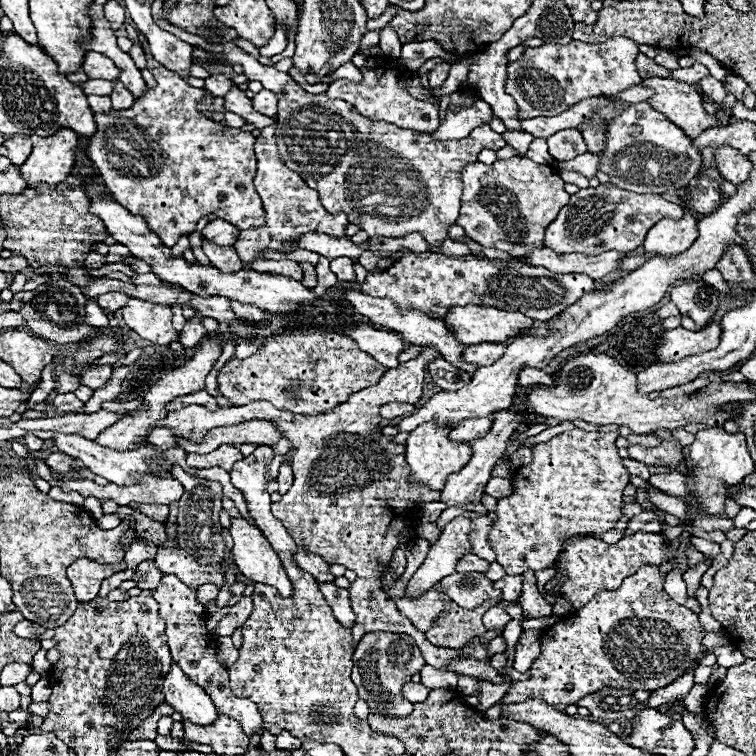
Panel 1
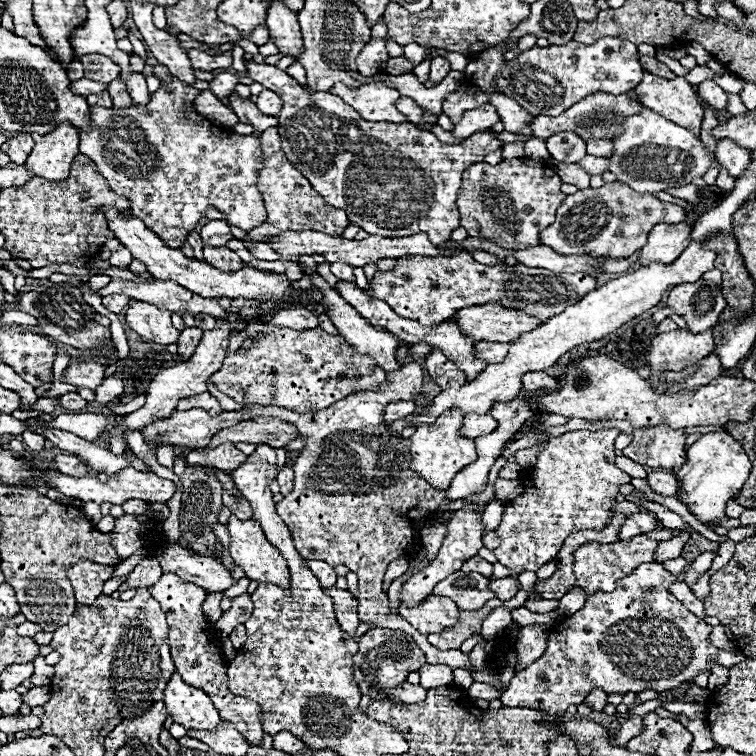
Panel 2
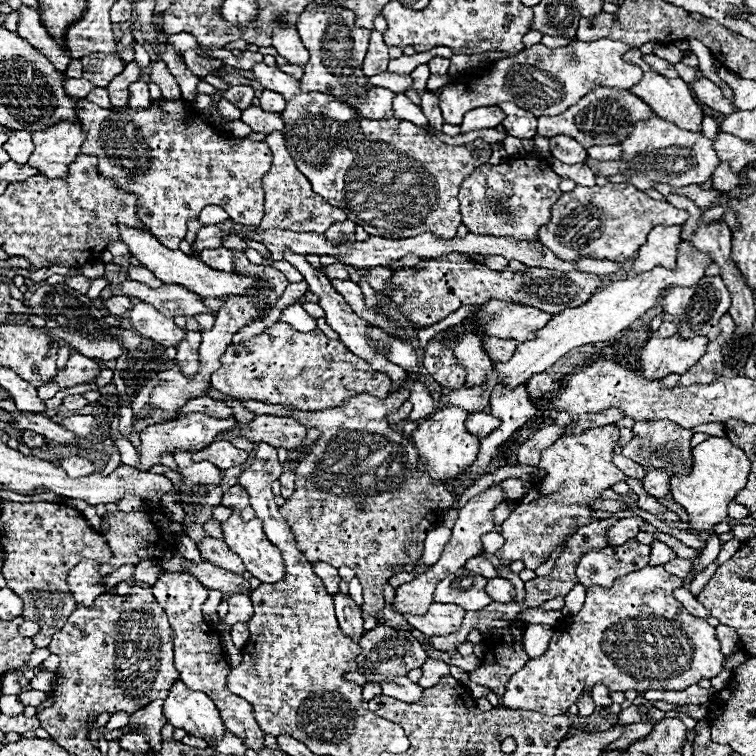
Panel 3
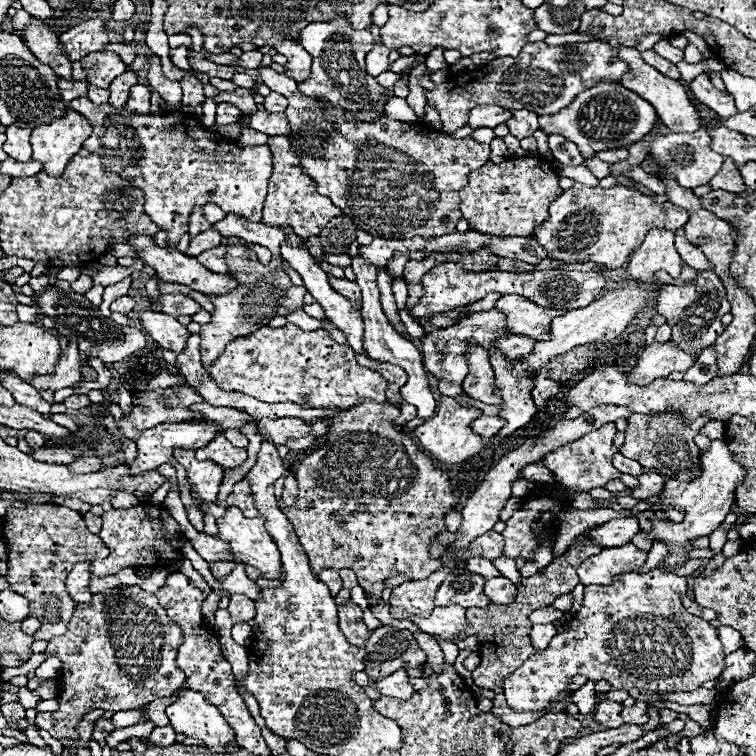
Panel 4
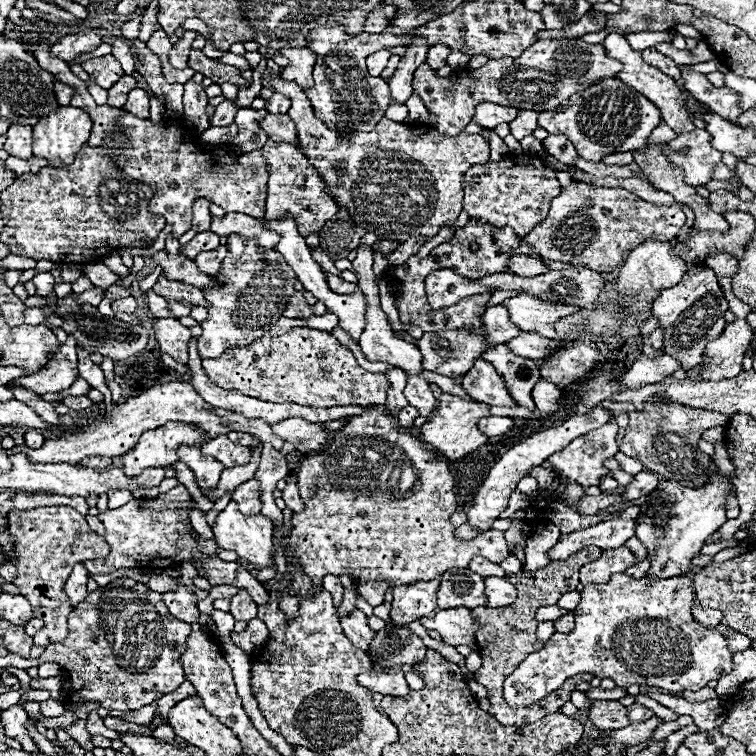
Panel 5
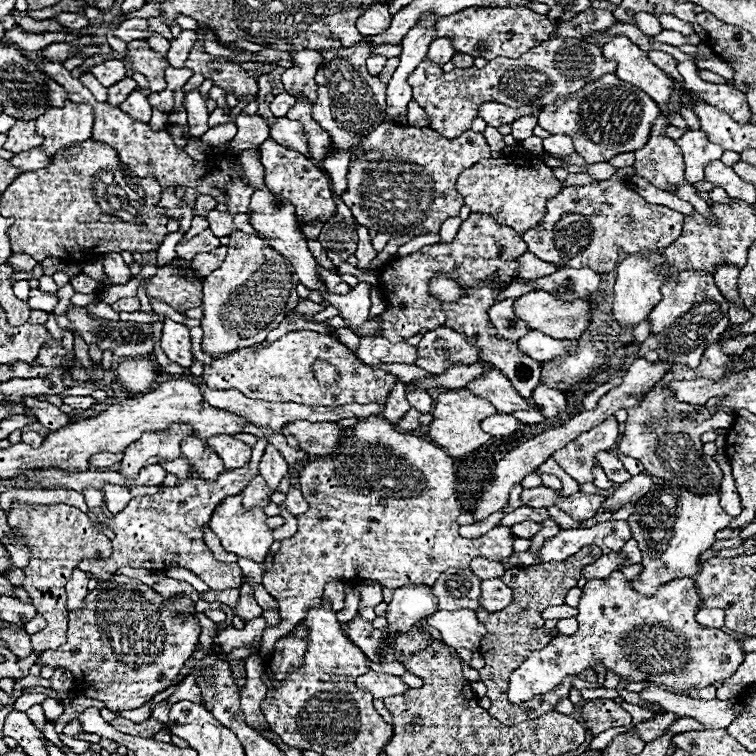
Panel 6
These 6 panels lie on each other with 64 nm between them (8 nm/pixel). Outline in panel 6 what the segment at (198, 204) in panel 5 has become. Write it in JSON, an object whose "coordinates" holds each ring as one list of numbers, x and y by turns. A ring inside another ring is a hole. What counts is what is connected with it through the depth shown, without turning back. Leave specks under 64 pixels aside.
{"coordinates":[[199,195,195,201,195,209,205,218,207,213,215,208,216,204,216,200,211,196]]}

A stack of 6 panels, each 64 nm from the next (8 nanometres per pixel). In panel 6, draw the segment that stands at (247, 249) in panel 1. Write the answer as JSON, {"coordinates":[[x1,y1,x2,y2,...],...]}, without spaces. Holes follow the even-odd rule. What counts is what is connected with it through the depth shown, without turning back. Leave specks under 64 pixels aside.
{"coordinates":[[268,138,260,146,260,156,262,156,262,164,266,168,264,182,268,184,268,190,280,202,290,202,296,208,296,216,302,220,304,226,310,226,316,220,326,222,328,218,332,218,332,214,336,212,336,204,332,200,330,180,310,158,304,158,304,154,290,150,286,146,280,146,272,138]]}

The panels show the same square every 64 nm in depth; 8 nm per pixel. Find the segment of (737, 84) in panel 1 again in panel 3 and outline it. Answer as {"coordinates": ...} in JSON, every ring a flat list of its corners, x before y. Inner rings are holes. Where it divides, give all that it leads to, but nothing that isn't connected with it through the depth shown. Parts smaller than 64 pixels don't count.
{"coordinates":[[688,38,688,42,690,42,690,52,694,52,698,56,698,67,703,76,718,84,718,86,726,84,726,82,722,82,718,77,717,70,713,66,715,58,712,52,700,40,696,40,696,38]]}

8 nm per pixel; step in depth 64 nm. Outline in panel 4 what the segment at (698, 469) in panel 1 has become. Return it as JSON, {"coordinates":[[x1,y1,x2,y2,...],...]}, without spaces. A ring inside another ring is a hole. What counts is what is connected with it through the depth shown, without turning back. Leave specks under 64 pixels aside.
{"coordinates":[[712,440,708,450,702,450,700,456,700,474,692,482,666,482,662,494,658,496,658,502,666,504,668,508,682,508,684,520,682,522,670,522,670,520,650,520,652,530,644,532,650,540,662,542,670,548,670,554,662,562,662,570,670,570,672,566,686,560,686,550,692,550,690,538,710,536,726,518,734,504,734,490,740,482,746,478,746,468,738,466,734,460,734,454,728,450,728,444,724,440]]}

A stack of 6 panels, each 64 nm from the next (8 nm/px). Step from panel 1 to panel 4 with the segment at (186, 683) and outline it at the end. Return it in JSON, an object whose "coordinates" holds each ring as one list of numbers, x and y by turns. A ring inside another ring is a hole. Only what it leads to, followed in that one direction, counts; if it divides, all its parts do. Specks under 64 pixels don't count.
{"coordinates":[[180,688,180,696,166,708,166,716,176,732,202,740,214,754,224,752,224,746,234,740,232,728,200,692]]}

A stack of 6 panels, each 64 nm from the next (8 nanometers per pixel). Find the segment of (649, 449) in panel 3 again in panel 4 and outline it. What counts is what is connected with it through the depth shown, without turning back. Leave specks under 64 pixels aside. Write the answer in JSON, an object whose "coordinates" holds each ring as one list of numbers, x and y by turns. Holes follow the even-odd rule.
{"coordinates":[[632,414,628,418,628,432,626,440,620,448,620,454,640,462,646,470,660,470,660,474,666,474,680,482,690,482,700,474,700,450,694,444,694,438,698,436,700,428,708,422,708,418,698,418,690,424,680,422,672,414,660,414,660,416,644,416,644,414]]}

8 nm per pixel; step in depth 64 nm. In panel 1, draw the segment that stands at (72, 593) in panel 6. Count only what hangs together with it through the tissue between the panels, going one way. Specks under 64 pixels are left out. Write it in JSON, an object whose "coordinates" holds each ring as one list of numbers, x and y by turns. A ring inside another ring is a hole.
{"coordinates":[[78,558,68,566,68,580,74,586,76,598,80,602,90,602,98,596,98,588,102,580,110,578,114,572,126,570,126,562,112,562,100,564,90,558]]}

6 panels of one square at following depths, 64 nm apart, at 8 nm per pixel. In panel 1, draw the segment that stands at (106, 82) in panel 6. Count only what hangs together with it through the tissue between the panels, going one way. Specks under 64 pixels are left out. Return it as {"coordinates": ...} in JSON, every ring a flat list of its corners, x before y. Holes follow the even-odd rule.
{"coordinates":[[88,52,82,64,82,70,88,74,88,78,100,78,100,80,118,80,120,70,114,66,114,62,96,52]]}

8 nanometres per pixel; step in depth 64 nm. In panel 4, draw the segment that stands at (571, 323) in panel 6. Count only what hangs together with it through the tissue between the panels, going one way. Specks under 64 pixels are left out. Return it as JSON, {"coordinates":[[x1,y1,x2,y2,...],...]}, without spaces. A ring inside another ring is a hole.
{"coordinates":[[502,296,494,304,496,310,502,310,506,316,506,334,520,334,532,340,548,338,548,328,556,314,564,314,564,310,542,308,522,296]]}

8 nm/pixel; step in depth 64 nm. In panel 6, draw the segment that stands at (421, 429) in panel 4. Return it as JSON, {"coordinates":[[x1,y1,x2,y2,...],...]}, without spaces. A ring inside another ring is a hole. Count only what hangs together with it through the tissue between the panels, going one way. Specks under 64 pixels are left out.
{"coordinates":[[466,388,456,390,456,392,450,390,446,394,440,394,436,400,436,406,432,412,434,420,428,424,428,436,438,448,444,448,448,452,448,456,452,456,452,458,464,456,464,454,480,448,482,444,486,444,490,440,490,434,486,434,480,428,480,422,492,414,496,414,496,410,486,398,474,396]]}

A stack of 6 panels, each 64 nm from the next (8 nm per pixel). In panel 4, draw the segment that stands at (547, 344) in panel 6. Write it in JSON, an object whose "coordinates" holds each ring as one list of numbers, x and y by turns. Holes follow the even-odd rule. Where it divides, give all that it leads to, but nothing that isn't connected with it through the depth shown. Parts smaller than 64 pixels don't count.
{"coordinates":[[508,336,508,338,500,338,494,342,492,350,500,350,504,352,506,358,514,360,518,356,524,356,532,350,532,346,536,344,536,340,532,338,524,338,524,336]]}

